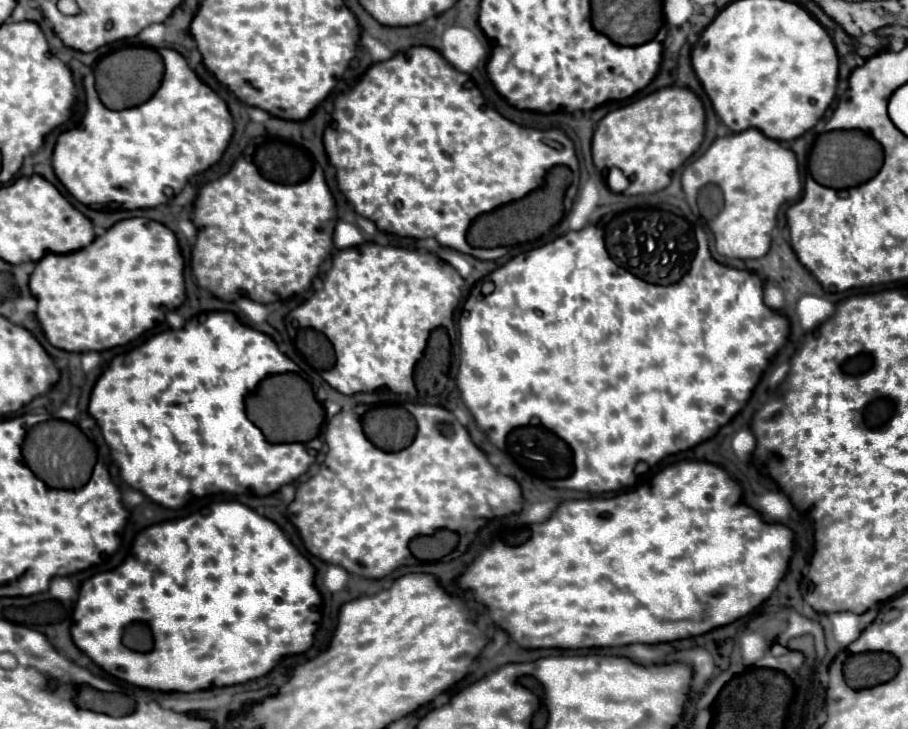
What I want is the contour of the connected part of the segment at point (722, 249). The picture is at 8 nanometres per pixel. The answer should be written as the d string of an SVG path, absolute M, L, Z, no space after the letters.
M757 128L717 138L703 156L699 156L683 170L681 184L689 206L709 222L709 228L715 234L717 252L727 258L763 258L771 246L771 232L775 228L779 208L785 202L799 198L801 194L801 178L795 152L777 140L769 140L769 136Z

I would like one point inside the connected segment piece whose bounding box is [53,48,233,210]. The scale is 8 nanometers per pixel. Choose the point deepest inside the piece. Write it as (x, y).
(115, 160)

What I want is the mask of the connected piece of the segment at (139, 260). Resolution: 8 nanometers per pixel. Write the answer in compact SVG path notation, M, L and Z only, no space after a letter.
M127 218L127 220L121 220L115 226L111 226L103 236L95 238L87 248L81 248L81 250L71 252L71 254L49 254L49 256L41 258L37 262L35 272L31 274L29 288L31 288L33 296L39 302L37 318L39 318L41 326L43 326L43 332L45 332L47 340L55 348L61 348L61 350L67 350L67 352L93 352L93 350L95 352L103 352L103 350L109 350L109 348L115 348L115 346L123 346L123 344L129 344L129 342L137 340L145 330L151 330L157 322L161 322L161 310L163 310L163 318L165 318L165 310L175 310L175 308L179 308L183 304L183 300L185 300L185 276L183 276L183 270L185 270L185 260L183 260L183 254L179 250L179 242L177 242L177 236L173 234L173 230L169 230L165 224L149 220L149 218Z

